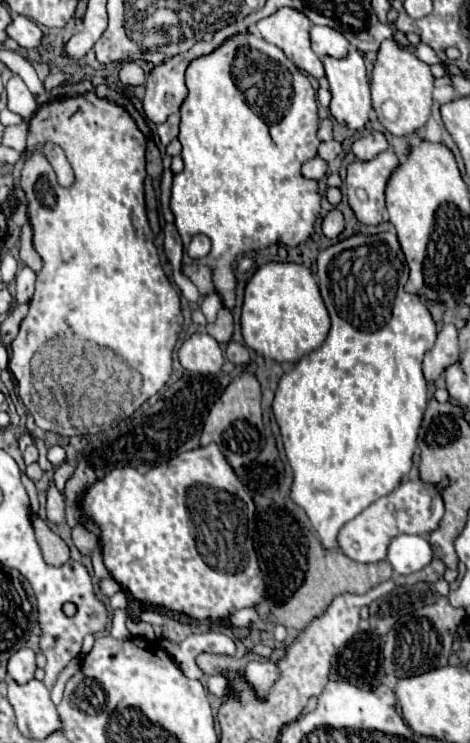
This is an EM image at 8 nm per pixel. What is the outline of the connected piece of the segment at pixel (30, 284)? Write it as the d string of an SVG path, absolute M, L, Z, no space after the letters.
M23 265L15 277L15 299L17 303L25 303L33 297L33 291L35 291L35 271L31 271L27 265Z

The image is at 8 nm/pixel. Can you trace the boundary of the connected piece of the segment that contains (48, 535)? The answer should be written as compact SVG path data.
M37 513L33 515L33 525L35 525L35 535L37 535L37 543L43 551L43 559L47 565L61 565L69 559L69 547L67 543L49 529L47 521L43 521Z

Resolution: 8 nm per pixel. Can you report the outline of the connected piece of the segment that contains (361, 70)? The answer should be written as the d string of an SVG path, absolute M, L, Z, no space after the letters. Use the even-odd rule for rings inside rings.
M351 47L349 55L345 59L325 57L323 67L325 67L325 75L327 75L327 81L329 81L331 95L333 95L331 115L341 125L347 125L349 129L363 129L369 121L369 111L371 111L371 91L369 91L369 79L367 79L363 55L355 47Z

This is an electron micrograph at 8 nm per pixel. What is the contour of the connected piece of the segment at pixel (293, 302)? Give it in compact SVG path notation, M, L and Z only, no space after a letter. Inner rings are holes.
M297 263L259 267L245 287L241 331L247 347L277 363L295 363L319 347L329 331L329 315L311 271Z

